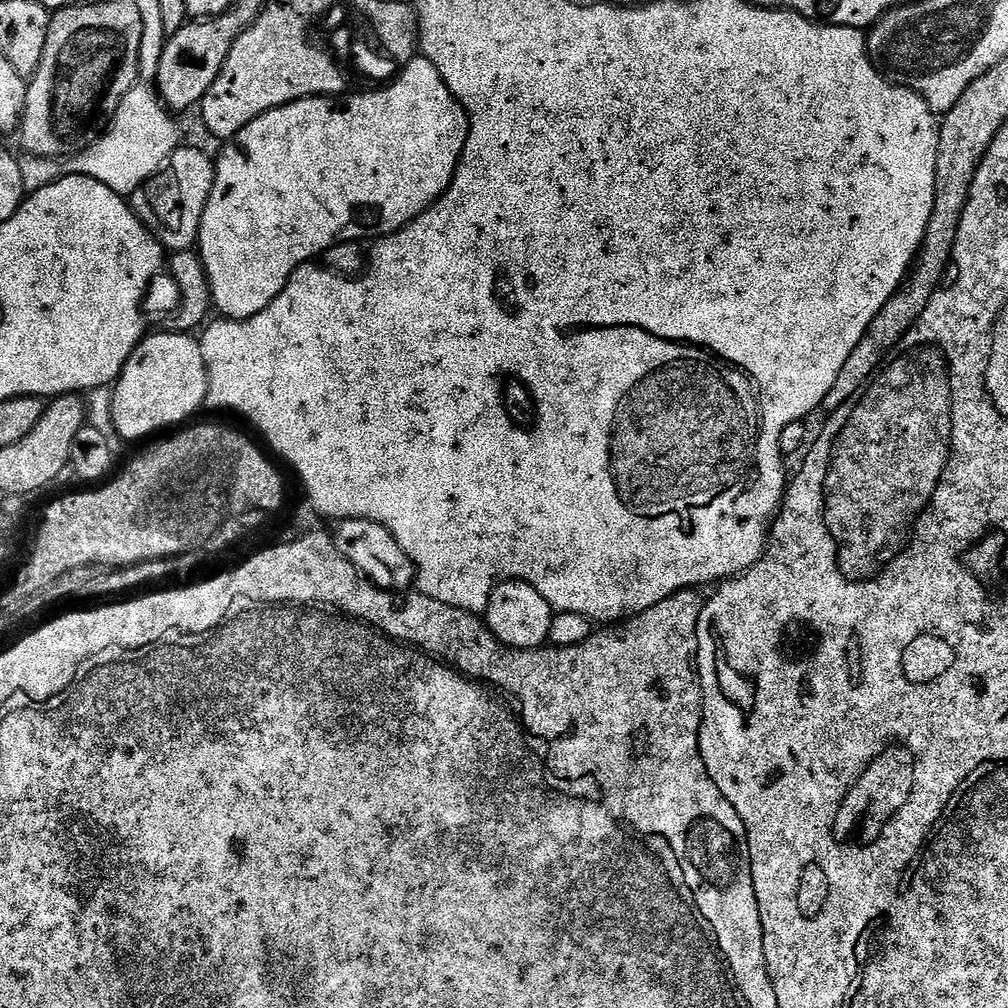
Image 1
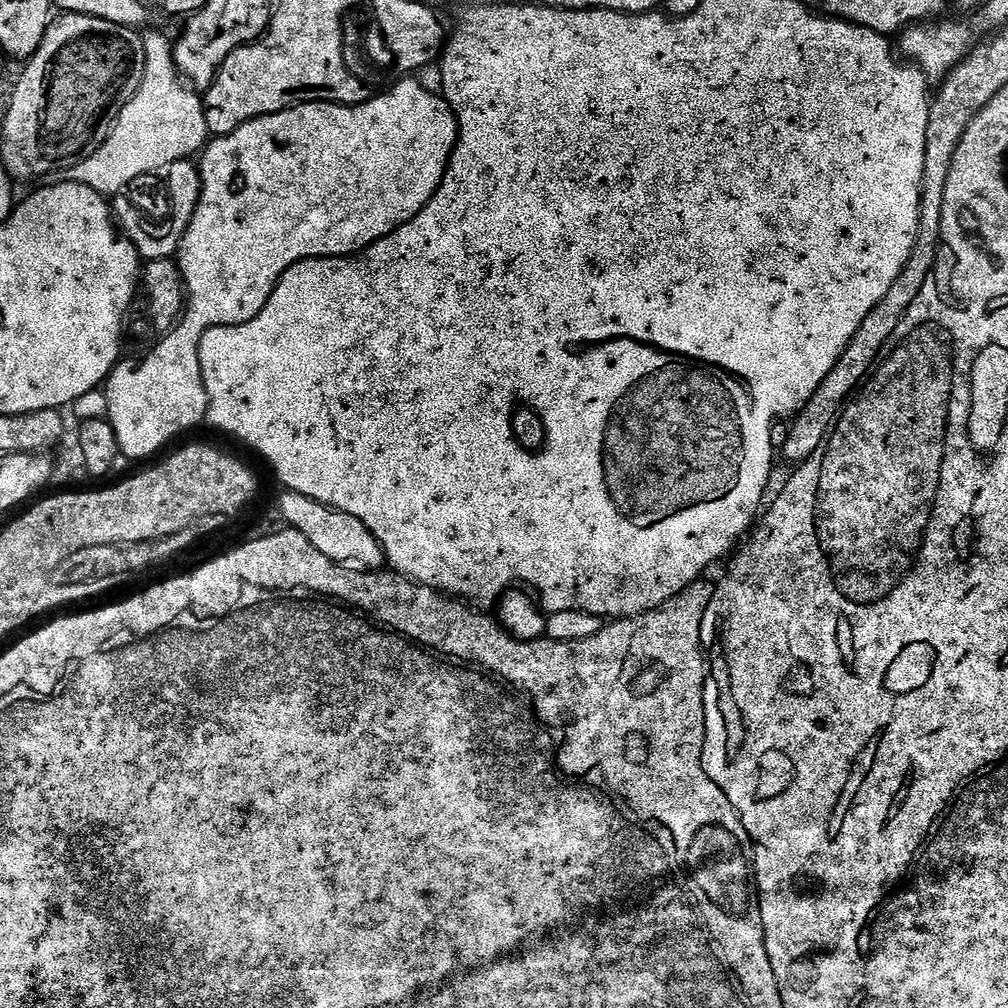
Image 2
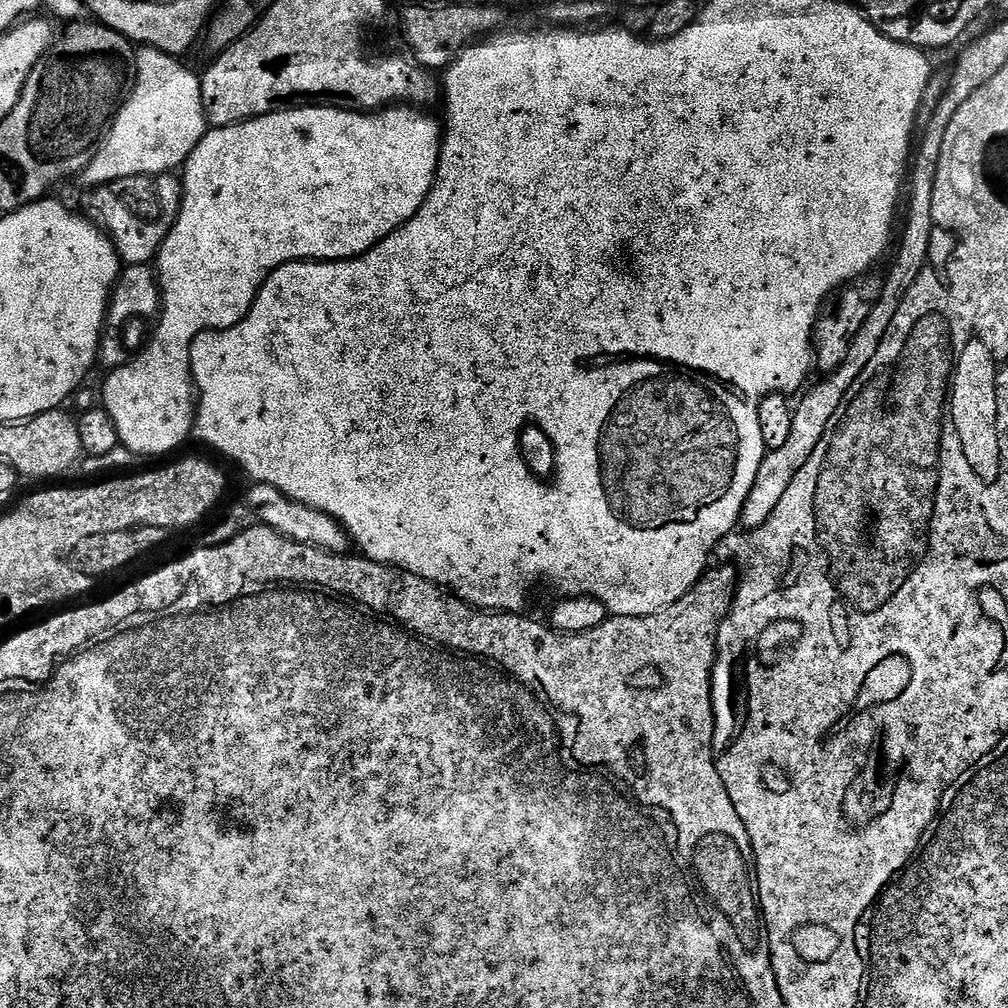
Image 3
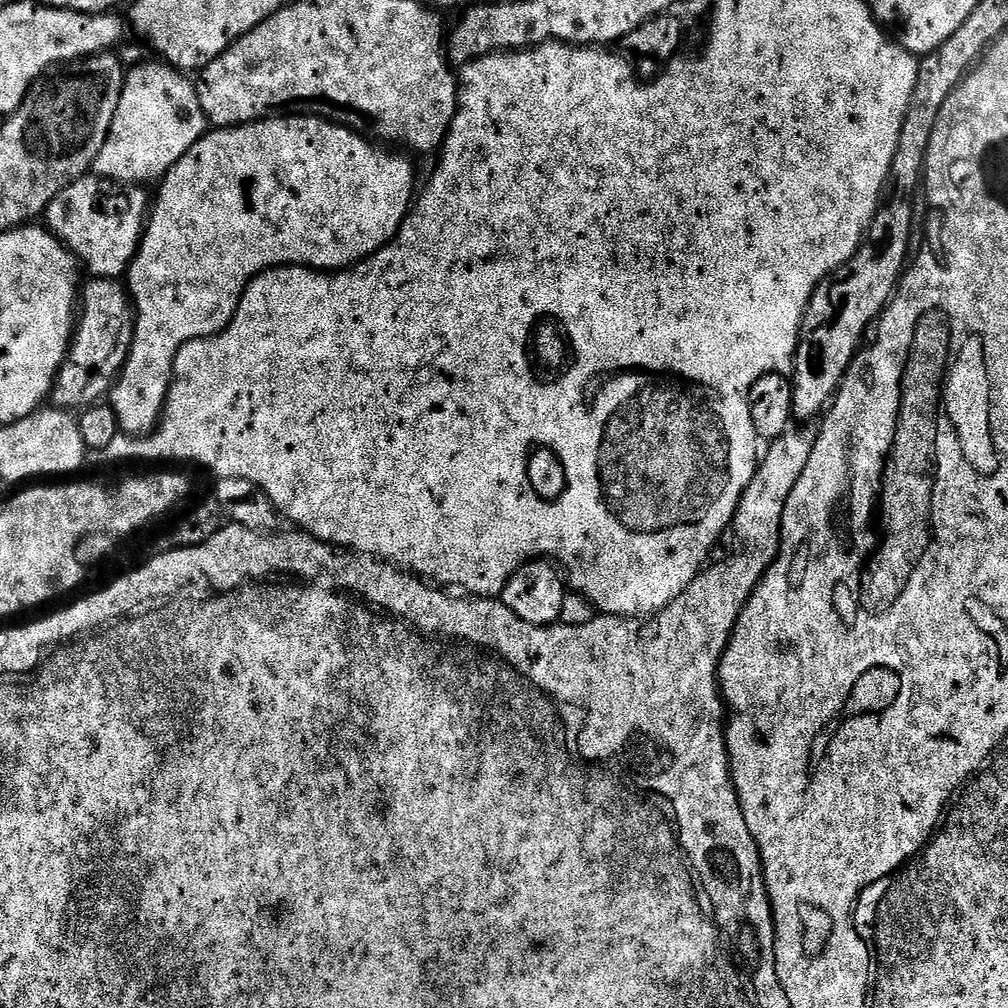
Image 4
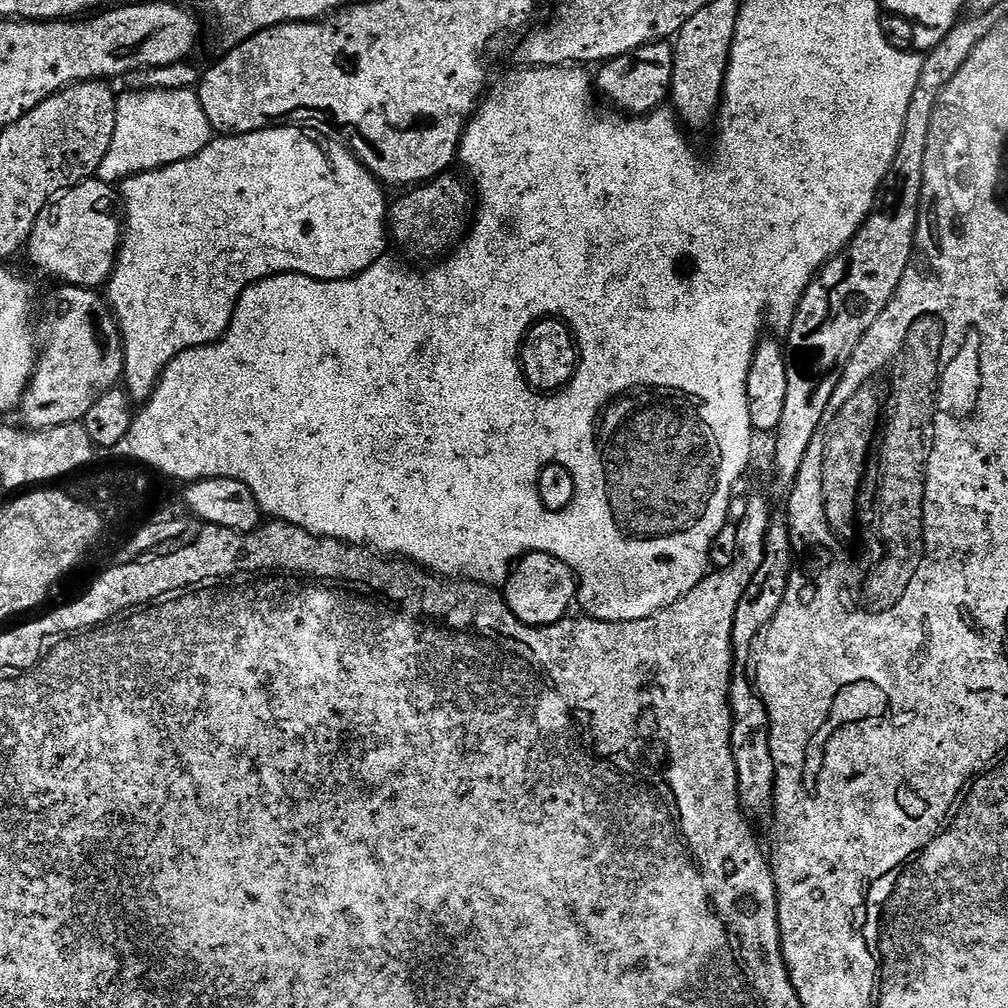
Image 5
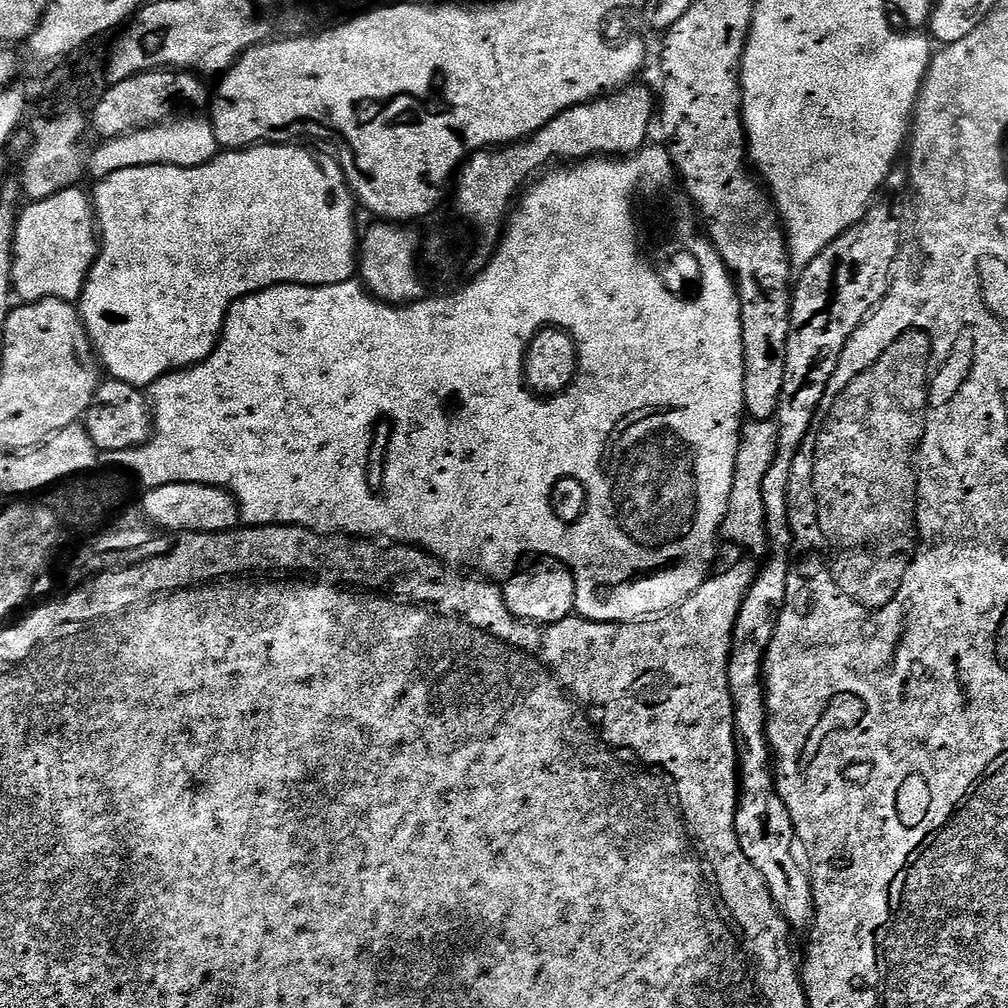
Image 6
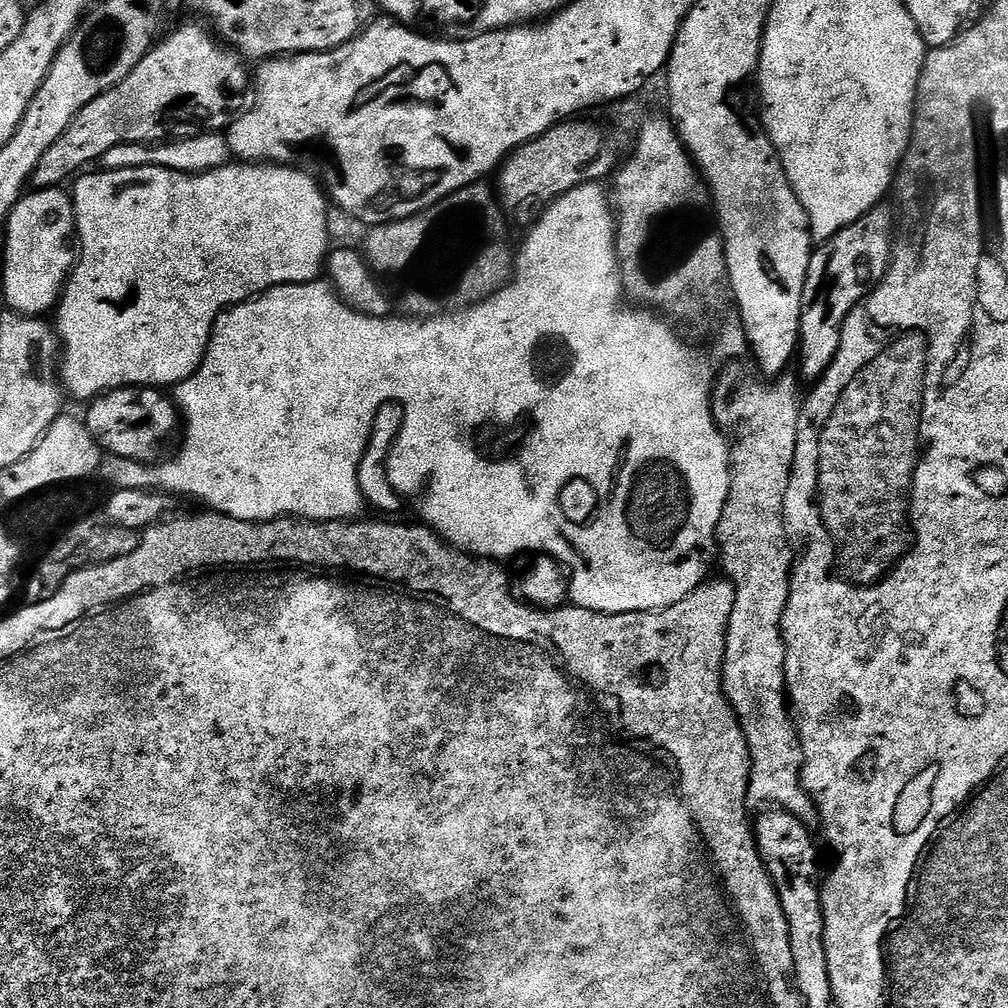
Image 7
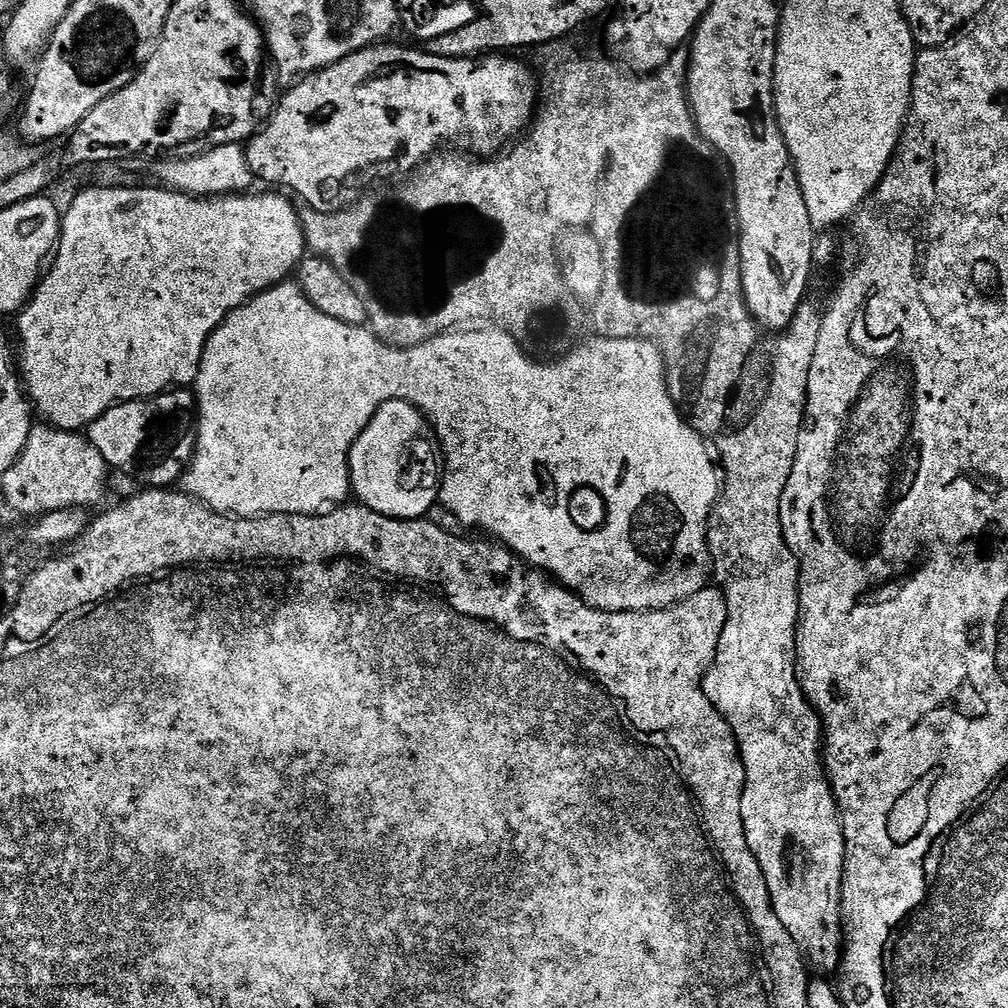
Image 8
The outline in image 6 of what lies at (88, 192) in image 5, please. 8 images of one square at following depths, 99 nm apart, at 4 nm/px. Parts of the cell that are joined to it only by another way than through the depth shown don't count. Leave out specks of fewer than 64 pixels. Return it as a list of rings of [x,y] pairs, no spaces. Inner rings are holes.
[[[77,186],[67,188],[58,194],[54,194],[50,198],[42,198],[38,203],[32,202],[19,213],[16,221],[16,237],[14,238],[14,246],[12,247],[12,287],[15,295],[21,301],[31,302],[34,300],[45,300],[46,298],[62,298],[63,300],[79,301],[85,282],[88,281],[90,270],[96,261],[96,253],[98,251],[98,225],[96,223],[96,209],[92,207],[92,197],[87,191],[83,192],[83,187]]]

